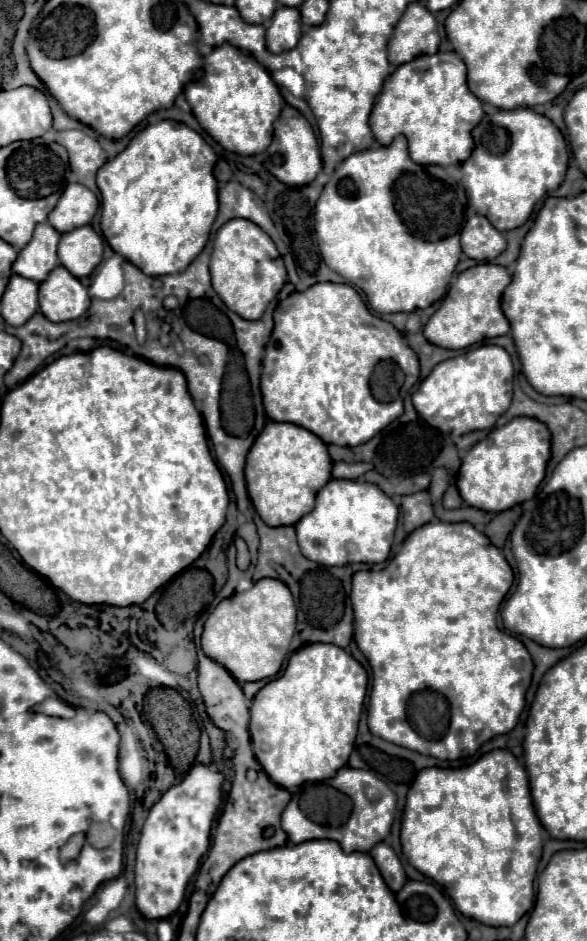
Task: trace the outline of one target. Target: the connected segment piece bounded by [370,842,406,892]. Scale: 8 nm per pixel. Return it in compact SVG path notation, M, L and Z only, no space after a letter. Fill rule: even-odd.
M380 842L380 844L376 844L376 848L372 848L370 856L374 858L374 862L376 862L384 882L388 884L388 888L398 892L406 882L406 874L404 874L404 868L402 868L398 856L394 854L394 850L388 844Z

